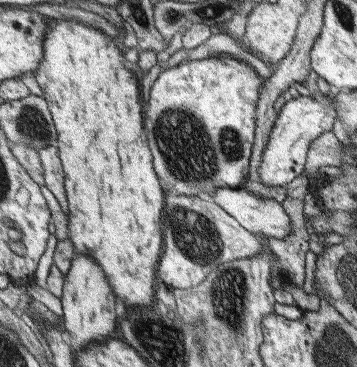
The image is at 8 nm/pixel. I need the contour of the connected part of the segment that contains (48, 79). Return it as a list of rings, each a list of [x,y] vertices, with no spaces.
[[[53,20],[45,39],[45,60],[36,73],[59,130],[71,204],[70,239],[75,242],[78,255],[92,255],[106,269],[106,276],[127,306],[152,306],[156,300],[158,266],[165,254],[162,218],[167,192],[162,188],[150,138],[146,136],[140,78],[132,72],[125,52],[114,37],[94,26],[78,20]]]

